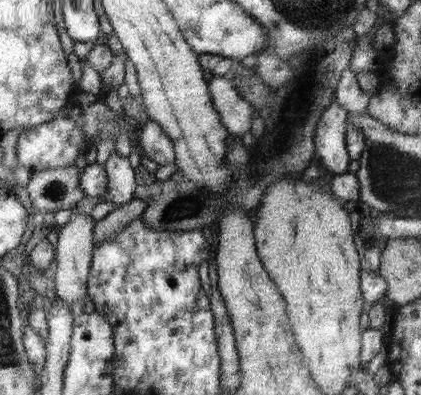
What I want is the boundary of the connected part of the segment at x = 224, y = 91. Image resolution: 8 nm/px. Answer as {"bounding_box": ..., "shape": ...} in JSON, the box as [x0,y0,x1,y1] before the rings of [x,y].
{"bounding_box":[209,75,255,136],"shape":[[[214,75],[209,82],[209,88],[214,106],[230,134],[241,136],[251,130],[255,110],[239,94],[234,82],[230,78]]]}

